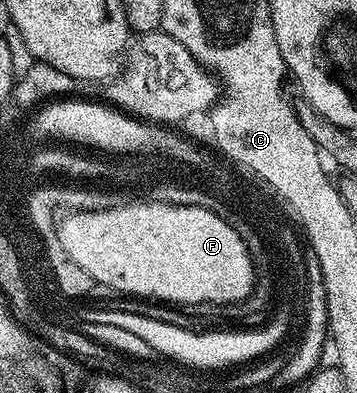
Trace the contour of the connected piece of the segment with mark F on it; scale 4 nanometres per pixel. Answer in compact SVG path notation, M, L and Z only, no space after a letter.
M132 200L108 210L65 213L59 219L58 231L62 248L74 264L89 273L96 284L109 286L124 296L194 308L192 306L199 302L243 303L252 293L254 281L248 250L237 232L230 228L226 220L220 219L212 208Z

